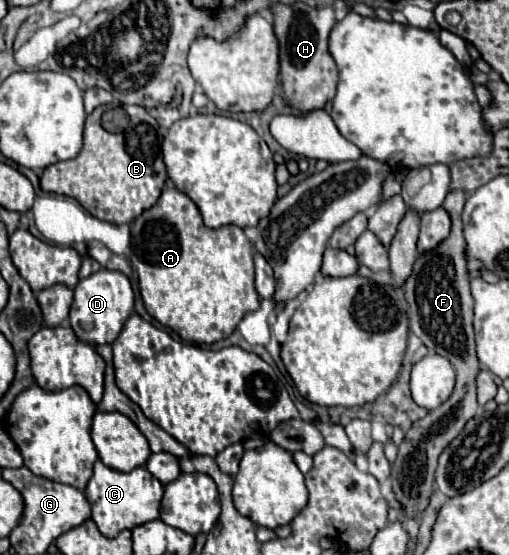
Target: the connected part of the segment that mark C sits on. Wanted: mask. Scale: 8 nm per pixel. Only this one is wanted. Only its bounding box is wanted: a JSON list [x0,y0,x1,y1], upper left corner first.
[84,461,162,537]

